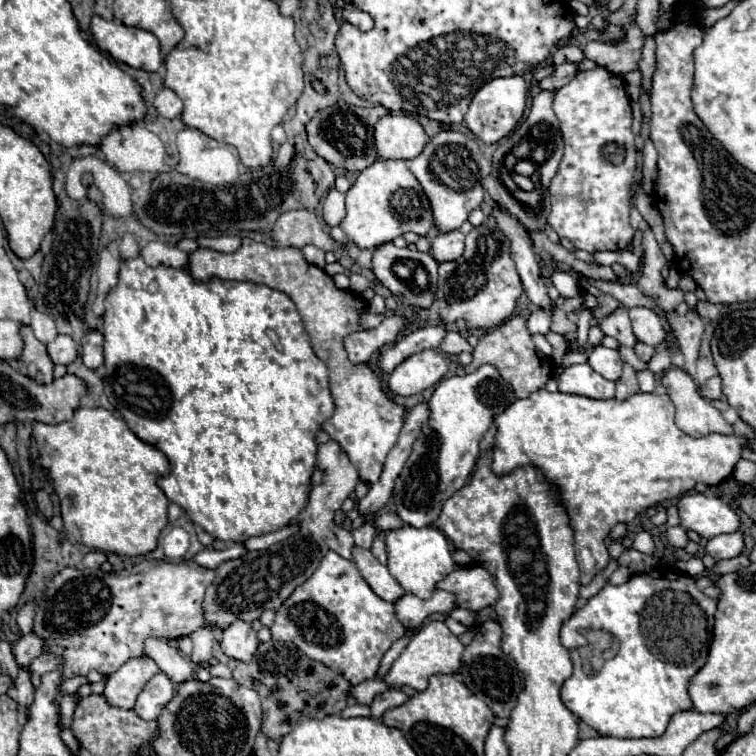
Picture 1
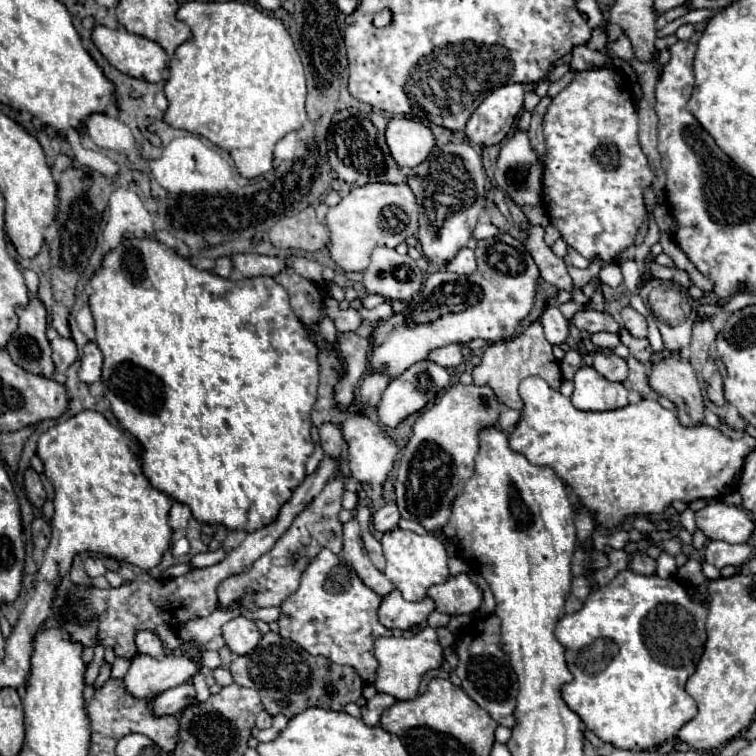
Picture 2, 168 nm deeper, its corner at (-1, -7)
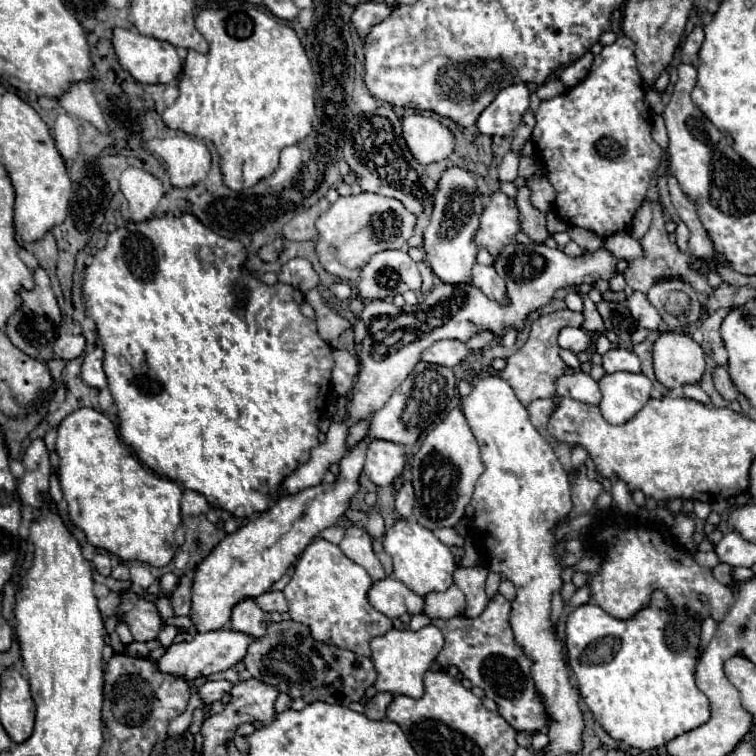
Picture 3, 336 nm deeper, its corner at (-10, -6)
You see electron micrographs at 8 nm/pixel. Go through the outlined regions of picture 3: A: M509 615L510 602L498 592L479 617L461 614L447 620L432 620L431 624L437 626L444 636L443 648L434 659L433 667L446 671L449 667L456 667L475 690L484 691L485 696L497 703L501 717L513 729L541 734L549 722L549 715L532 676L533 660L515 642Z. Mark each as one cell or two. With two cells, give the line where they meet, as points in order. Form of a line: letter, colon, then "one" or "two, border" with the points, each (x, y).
A: one

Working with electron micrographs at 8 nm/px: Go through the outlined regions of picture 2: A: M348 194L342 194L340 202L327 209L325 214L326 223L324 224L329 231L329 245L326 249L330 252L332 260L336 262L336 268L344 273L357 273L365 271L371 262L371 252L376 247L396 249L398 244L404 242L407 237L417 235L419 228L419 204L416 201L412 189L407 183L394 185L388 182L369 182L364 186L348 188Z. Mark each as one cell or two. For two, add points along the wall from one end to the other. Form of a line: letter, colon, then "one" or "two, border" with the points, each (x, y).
A: one

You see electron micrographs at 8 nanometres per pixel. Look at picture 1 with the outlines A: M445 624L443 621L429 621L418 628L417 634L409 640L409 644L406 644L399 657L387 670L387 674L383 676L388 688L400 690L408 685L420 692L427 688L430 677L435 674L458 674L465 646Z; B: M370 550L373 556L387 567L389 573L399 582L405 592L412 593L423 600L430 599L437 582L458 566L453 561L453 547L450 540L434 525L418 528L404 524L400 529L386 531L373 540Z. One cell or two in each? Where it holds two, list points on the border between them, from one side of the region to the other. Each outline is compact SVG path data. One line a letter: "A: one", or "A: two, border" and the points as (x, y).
A: one
B: two, border (382, 534), (387, 557), (386, 565)

